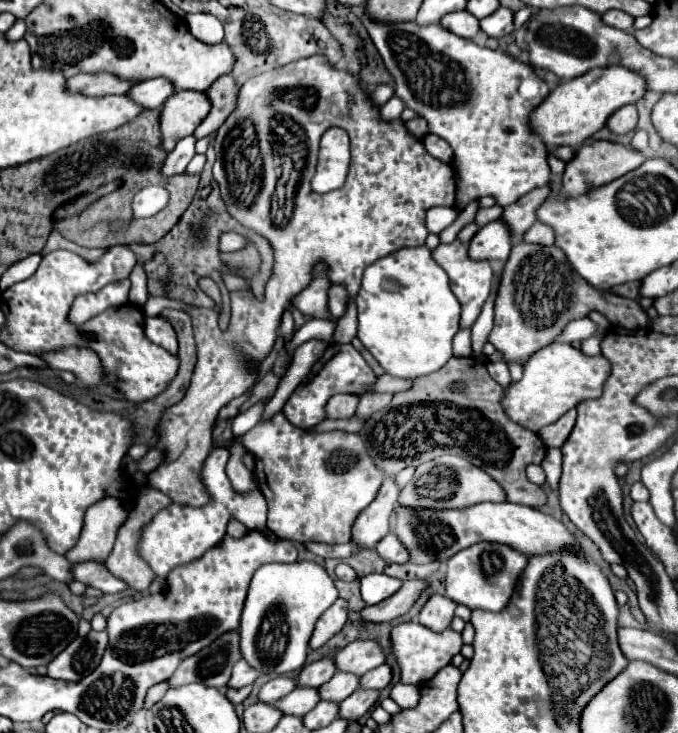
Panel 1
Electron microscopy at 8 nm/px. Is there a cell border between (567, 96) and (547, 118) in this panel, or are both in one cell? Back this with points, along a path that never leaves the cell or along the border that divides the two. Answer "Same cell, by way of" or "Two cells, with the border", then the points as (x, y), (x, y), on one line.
Same cell, by way of (558, 110)

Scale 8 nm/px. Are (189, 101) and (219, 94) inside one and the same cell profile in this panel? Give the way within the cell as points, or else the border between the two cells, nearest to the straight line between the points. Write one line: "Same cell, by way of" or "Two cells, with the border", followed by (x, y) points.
Two cells, with the border (193, 135), (211, 111), (212, 104), (207, 93)

